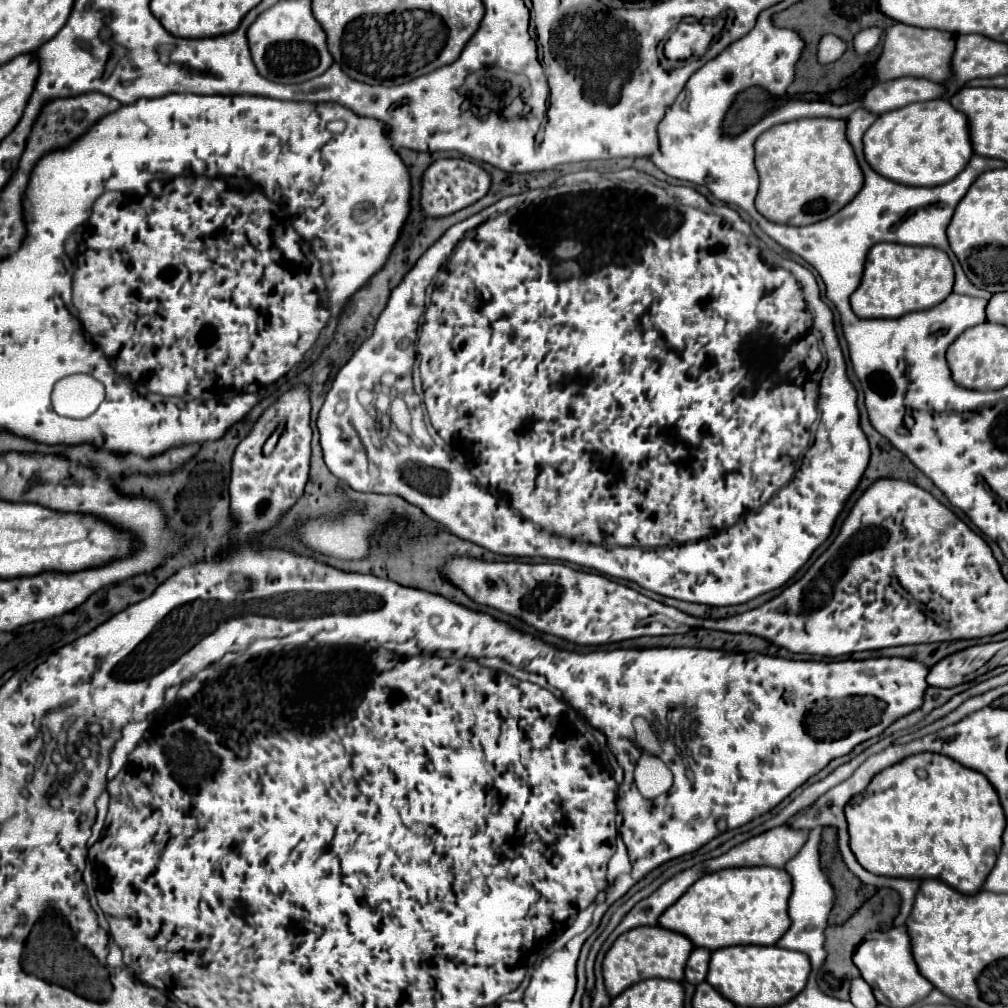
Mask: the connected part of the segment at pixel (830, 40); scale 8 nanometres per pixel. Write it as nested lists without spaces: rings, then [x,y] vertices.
[[[824,35],[818,45],[818,59],[834,61],[846,51],[846,43],[836,35]]]

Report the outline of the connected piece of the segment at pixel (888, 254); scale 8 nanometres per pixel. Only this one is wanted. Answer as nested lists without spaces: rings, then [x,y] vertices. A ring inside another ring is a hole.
[[[876,243],[866,261],[864,277],[860,287],[852,293],[850,303],[852,311],[860,319],[874,319],[874,317],[902,317],[910,311],[922,311],[938,305],[952,293],[954,285],[954,269],[948,259],[948,255],[942,249],[936,247],[910,247],[910,245],[900,245],[900,243]]]

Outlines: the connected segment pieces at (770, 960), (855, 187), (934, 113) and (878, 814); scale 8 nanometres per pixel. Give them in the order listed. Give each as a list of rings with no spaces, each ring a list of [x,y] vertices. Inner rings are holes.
[[[736,945],[712,953],[706,981],[734,1005],[776,1007],[788,1003],[804,989],[808,973],[810,973],[810,961],[808,957],[804,957],[804,953],[780,949],[776,945],[772,947]]]
[[[788,101],[784,107],[768,113],[766,119],[784,121],[784,125],[764,131],[754,143],[754,163],[760,177],[756,209],[760,215],[780,225],[812,225],[832,217],[854,199],[854,195],[862,189],[864,175],[852,145],[846,139],[846,121],[804,117],[848,117],[858,107],[860,101],[846,105],[834,105],[828,101]]]
[[[946,99],[910,103],[874,121],[864,133],[864,157],[878,175],[902,185],[936,187],[948,183],[972,157],[968,121]]]
[[[918,753],[880,771],[864,793],[846,805],[850,849],[864,869],[882,877],[940,879],[960,893],[978,893],[992,871],[1002,845],[1006,817],[990,781],[954,759],[938,753]]]

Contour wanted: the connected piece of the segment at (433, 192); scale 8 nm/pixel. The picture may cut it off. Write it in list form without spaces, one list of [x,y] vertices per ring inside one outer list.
[[[438,159],[432,163],[422,177],[422,209],[430,217],[444,217],[456,213],[478,199],[482,199],[490,189],[490,173],[480,165],[466,159]]]

